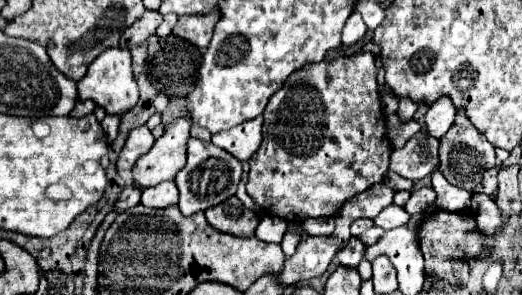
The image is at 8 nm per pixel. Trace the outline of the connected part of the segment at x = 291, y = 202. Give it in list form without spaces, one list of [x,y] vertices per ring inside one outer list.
[[[372,52],[338,56],[330,62],[322,60],[306,64],[294,72],[274,96],[270,96],[264,112],[264,140],[248,162],[248,196],[254,204],[270,216],[304,222],[306,218],[334,216],[348,198],[382,182],[388,172],[392,150],[386,140],[386,116],[378,94],[376,74],[378,70]]]

